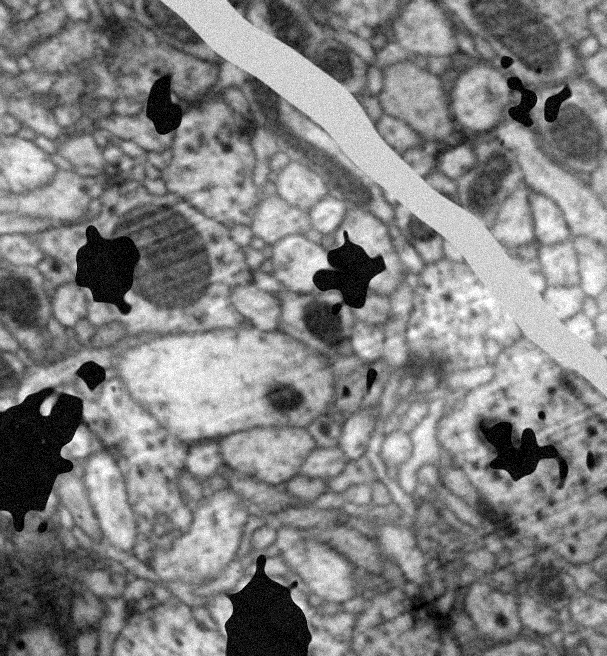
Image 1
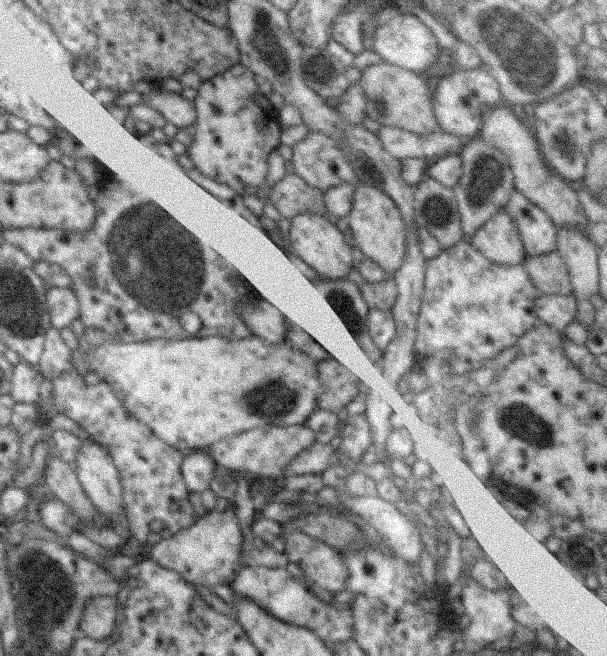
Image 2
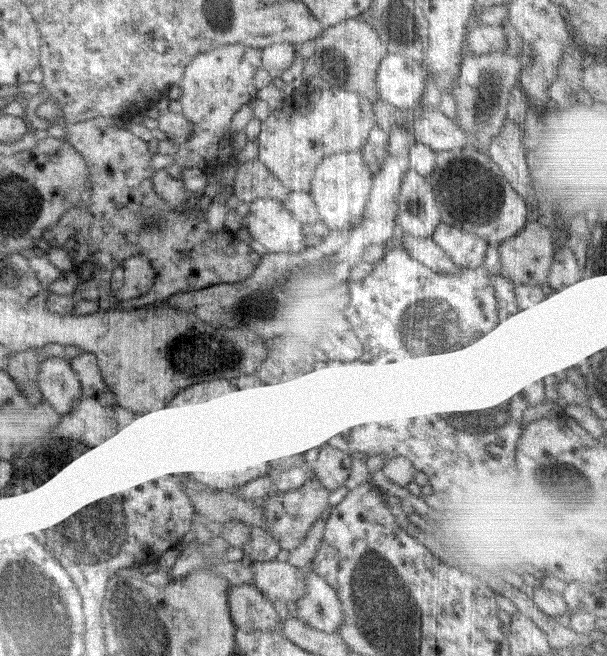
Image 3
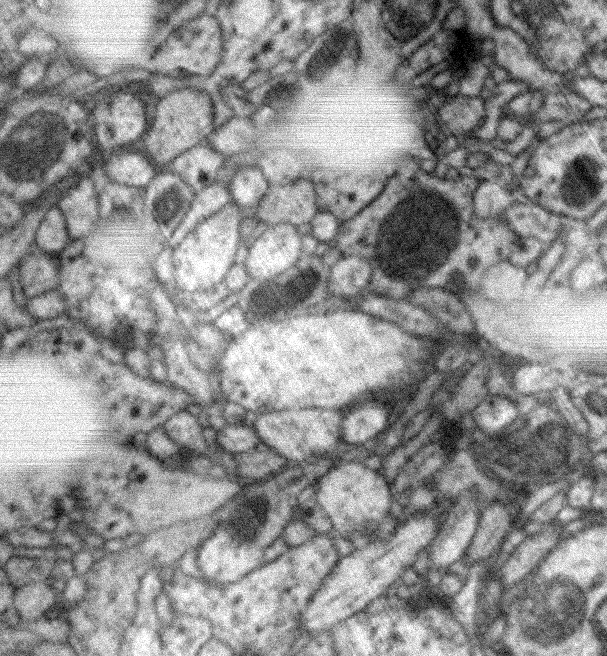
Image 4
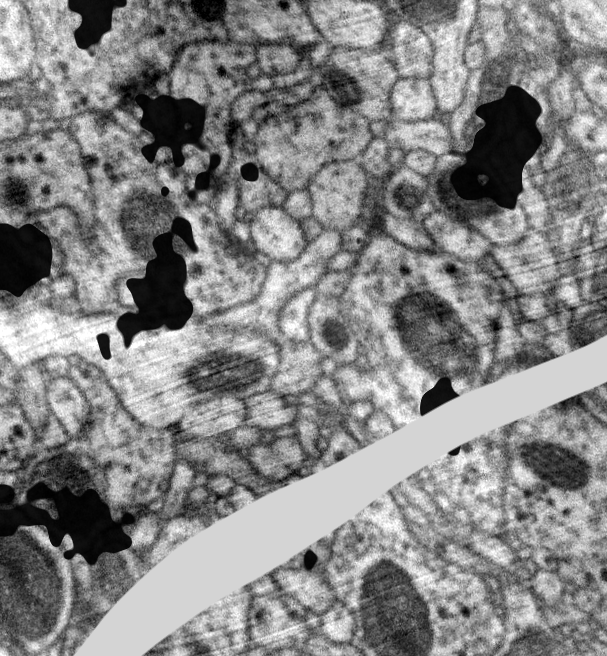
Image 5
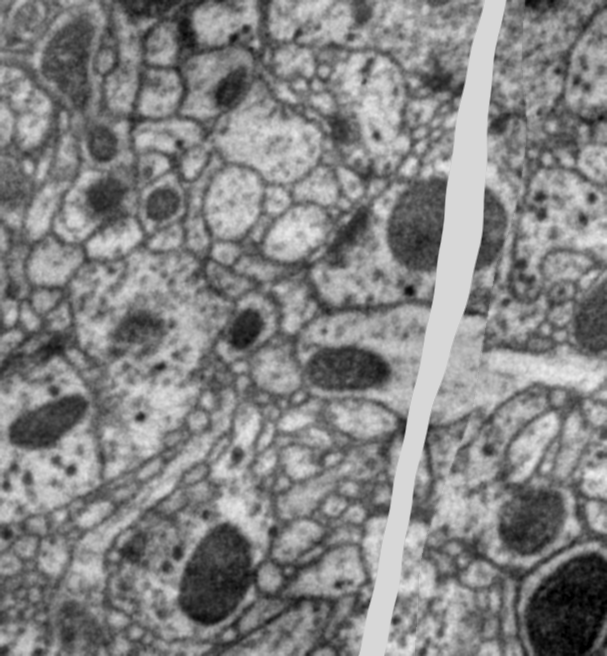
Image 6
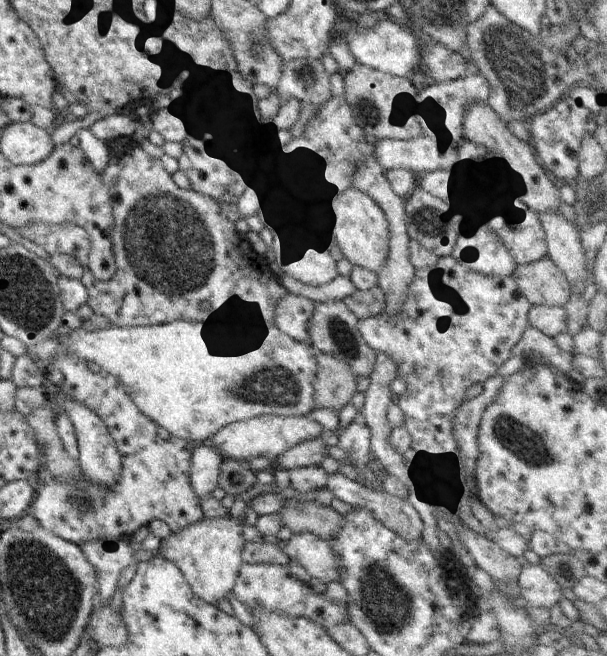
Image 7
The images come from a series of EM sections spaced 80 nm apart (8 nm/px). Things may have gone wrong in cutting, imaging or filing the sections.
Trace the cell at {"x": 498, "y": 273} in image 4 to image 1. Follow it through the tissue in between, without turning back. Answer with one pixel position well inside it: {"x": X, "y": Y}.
{"x": 69, "y": 304}

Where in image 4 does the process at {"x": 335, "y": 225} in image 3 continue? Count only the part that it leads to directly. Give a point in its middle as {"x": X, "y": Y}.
{"x": 202, "y": 260}

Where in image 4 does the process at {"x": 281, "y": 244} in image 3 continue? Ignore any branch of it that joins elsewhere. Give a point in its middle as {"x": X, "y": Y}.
{"x": 279, "y": 246}

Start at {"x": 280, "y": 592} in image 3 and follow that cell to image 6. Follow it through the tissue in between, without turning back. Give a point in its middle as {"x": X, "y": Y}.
{"x": 298, "y": 536}

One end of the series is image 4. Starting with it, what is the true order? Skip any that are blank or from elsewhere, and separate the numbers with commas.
4, 1, 2, 7, 6, 5, 3

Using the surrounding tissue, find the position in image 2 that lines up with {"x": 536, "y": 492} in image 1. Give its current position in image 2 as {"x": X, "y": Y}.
{"x": 560, "y": 467}

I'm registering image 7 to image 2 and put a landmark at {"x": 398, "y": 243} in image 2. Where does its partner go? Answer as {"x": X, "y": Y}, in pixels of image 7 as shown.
{"x": 388, "y": 253}

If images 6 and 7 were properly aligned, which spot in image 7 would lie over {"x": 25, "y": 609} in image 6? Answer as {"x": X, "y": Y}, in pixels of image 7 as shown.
{"x": 566, "y": 629}

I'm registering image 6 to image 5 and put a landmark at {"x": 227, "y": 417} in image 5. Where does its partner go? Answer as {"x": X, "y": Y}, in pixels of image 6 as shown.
{"x": 359, "y": 419}

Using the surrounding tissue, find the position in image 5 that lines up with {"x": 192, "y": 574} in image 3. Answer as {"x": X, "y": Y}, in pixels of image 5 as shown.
{"x": 168, "y": 530}

